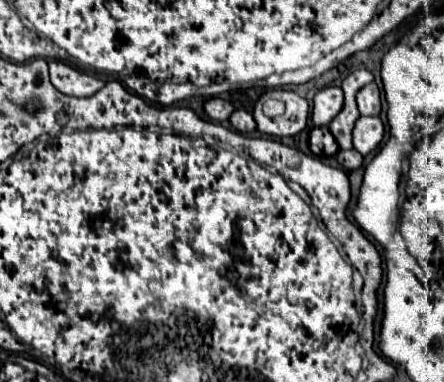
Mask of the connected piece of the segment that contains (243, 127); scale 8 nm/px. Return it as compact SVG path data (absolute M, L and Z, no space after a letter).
M243 109L233 111L231 117L229 117L229 123L231 123L231 127L233 127L235 131L241 131L241 133L251 133L251 131L255 131L255 121L253 121L251 113L247 113L247 111L243 111Z

